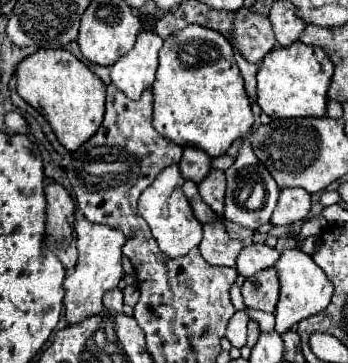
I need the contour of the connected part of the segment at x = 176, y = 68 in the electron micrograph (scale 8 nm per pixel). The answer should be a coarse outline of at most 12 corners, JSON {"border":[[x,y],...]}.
{"border":[[227,37],[165,39],[153,125],[225,155],[253,125]]}

